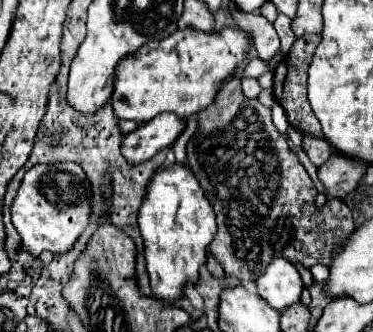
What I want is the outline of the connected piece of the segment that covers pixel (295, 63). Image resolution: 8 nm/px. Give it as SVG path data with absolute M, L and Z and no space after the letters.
M303 35L299 39L295 39L295 43L291 45L291 51L281 59L281 63L275 69L275 79L273 79L273 93L277 103L285 109L289 125L297 131L301 131L303 135L313 135L319 139L325 139L325 135L321 133L321 123L317 121L309 101L307 101L307 69L309 69L309 61L313 59L313 53L317 49L321 41L321 35Z

